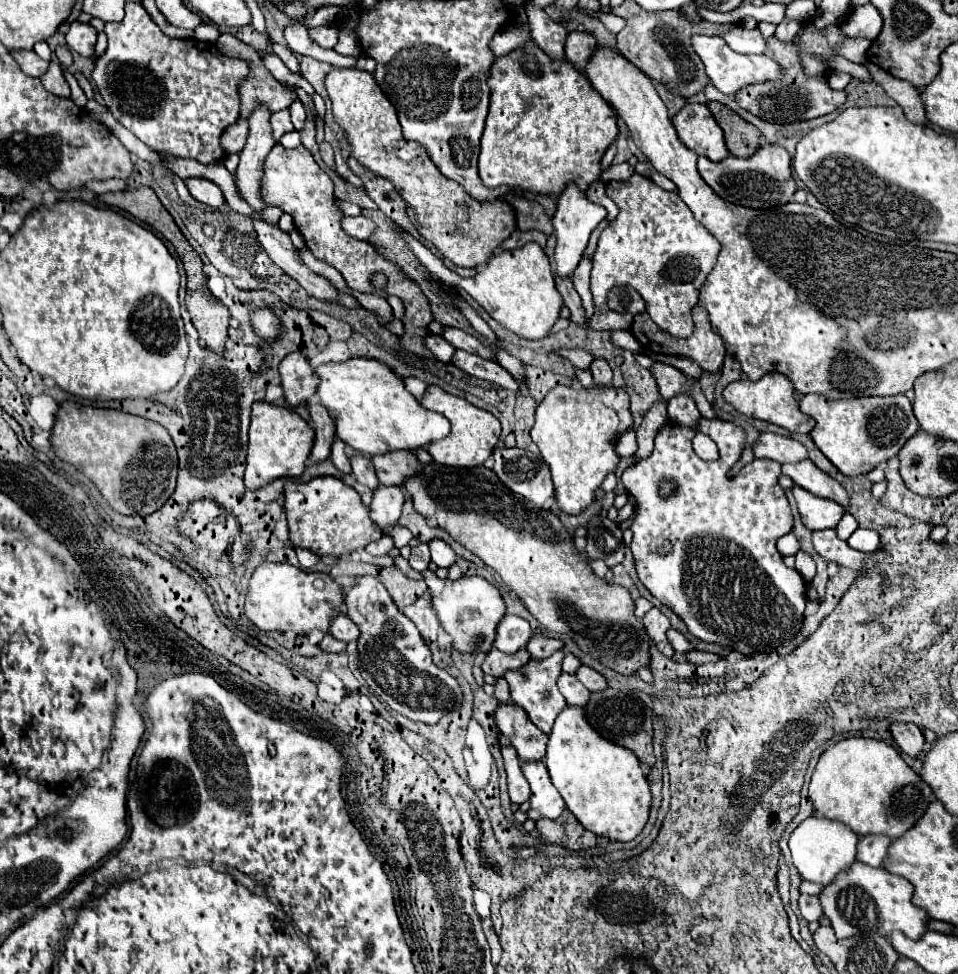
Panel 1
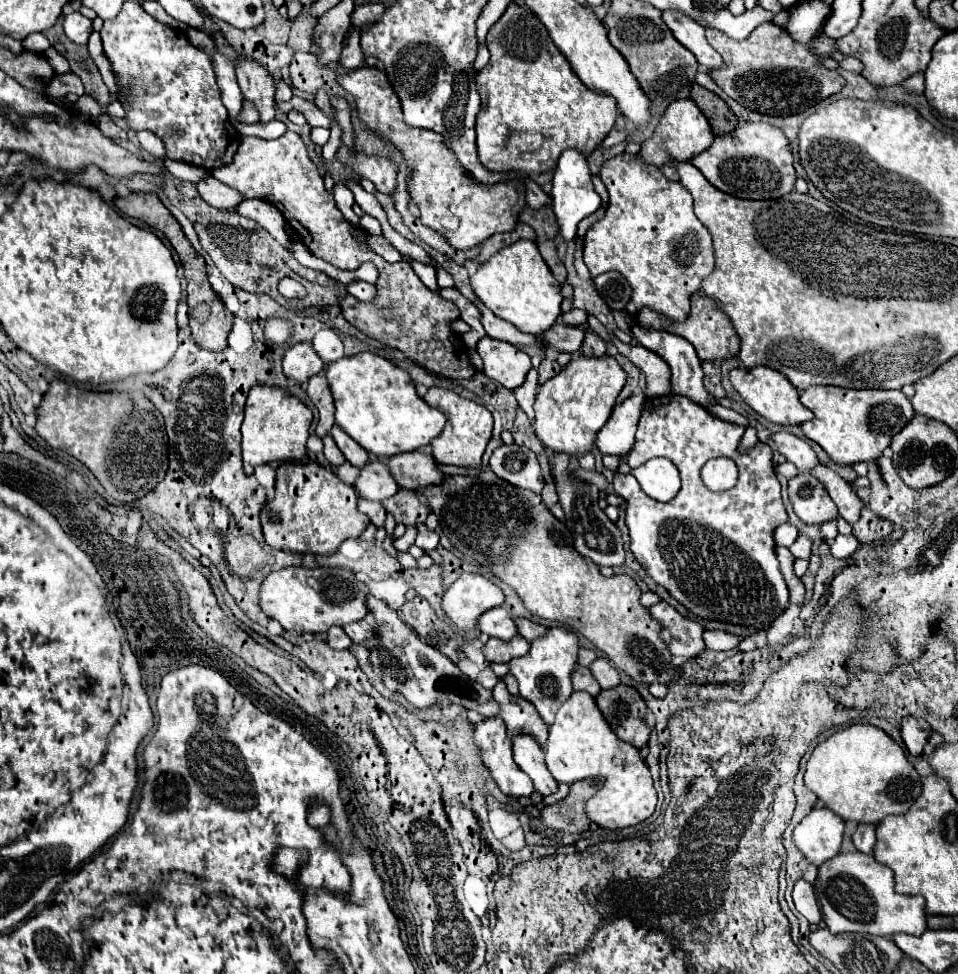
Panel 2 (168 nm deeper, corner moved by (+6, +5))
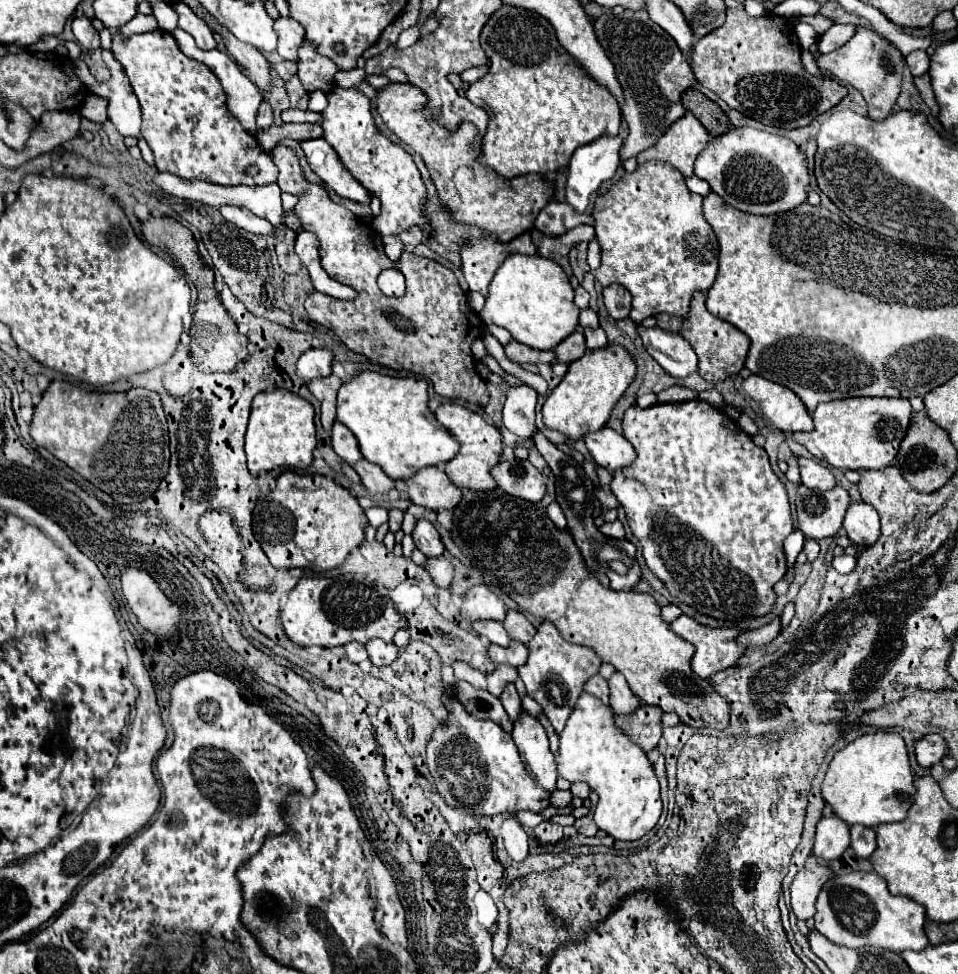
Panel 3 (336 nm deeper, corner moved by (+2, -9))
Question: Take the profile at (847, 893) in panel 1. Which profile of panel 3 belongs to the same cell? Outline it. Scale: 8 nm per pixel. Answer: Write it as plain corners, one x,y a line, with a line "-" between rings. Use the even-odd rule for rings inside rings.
850,872
842,876
832,876
824,886
816,902
816,930
824,934
830,942
846,948
862,948
862,946
878,946
892,952
904,950
924,950
928,946
928,938
924,934
926,912
918,902
910,902
910,898
898,898
888,892
888,884
882,876
874,872

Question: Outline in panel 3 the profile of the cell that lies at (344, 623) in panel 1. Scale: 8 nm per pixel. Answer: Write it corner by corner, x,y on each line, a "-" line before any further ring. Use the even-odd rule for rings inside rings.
372,638
370,642
366,642
366,652
374,666
386,666
386,664
394,662
398,656
398,648
394,644
386,644
378,638

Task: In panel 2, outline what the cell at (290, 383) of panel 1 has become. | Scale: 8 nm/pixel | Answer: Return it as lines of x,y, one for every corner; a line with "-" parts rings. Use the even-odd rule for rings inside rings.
308,342
294,344
284,356
284,374
298,384
304,384
308,378
320,374
322,370
324,362

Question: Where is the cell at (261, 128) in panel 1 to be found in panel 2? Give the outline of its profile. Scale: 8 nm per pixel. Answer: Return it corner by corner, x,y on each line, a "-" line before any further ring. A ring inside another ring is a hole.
244,56
236,64
238,84
246,100
254,102
260,110
260,122
274,120
274,78
272,74
254,58

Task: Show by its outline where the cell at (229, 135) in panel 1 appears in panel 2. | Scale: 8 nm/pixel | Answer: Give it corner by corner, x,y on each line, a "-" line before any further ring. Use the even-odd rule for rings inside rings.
244,100
244,108
242,108
242,116
240,116
242,122
246,124
254,124
258,122
258,110
254,108
254,104
250,104
250,100

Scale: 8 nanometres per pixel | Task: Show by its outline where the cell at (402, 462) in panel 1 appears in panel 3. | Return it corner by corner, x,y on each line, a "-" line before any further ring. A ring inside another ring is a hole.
428,466
428,468
420,468
414,478
406,478
404,480
408,486
408,500
430,508
430,510
440,510
440,508
454,508
460,502
460,488
456,488
448,476
444,474
444,470
436,468
436,466

